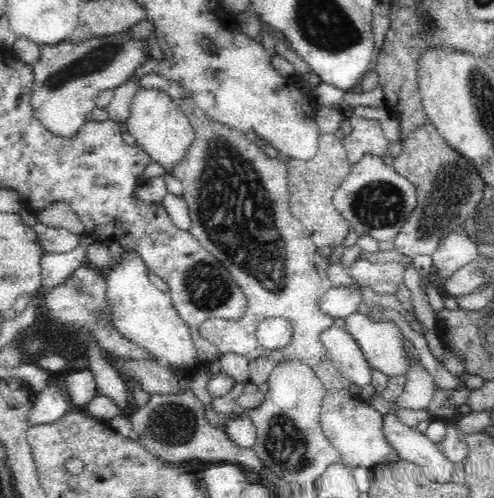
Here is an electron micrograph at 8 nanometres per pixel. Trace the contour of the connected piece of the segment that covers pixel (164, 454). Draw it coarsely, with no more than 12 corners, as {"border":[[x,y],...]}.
{"border":[[152,394],[128,420],[164,462],[232,462],[268,480],[254,448],[212,428],[192,394]]}

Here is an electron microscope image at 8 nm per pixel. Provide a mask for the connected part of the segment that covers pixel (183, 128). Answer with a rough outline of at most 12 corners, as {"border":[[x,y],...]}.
{"border":[[136,90],[126,124],[170,174],[196,142],[162,90]]}

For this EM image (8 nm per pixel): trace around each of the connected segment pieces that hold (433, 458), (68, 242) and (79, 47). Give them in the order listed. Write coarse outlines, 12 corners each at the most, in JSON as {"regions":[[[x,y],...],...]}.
{"regions":[[[382,416],[382,436],[400,460],[434,482],[452,482],[454,464],[426,434]],[[32,226],[44,254],[66,254],[78,248],[80,236],[64,228]],[[128,30],[42,46],[32,108],[74,138],[152,58]]]}

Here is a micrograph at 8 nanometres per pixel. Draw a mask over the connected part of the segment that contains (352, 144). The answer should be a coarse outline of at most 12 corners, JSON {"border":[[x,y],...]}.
{"border":[[350,116],[344,136],[348,162],[366,154],[382,160],[392,142],[378,120]]}

